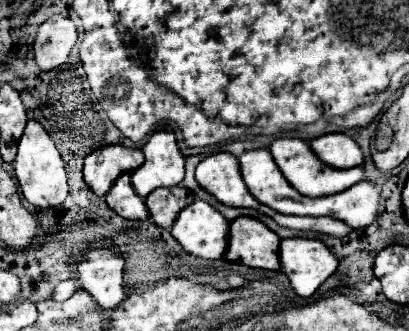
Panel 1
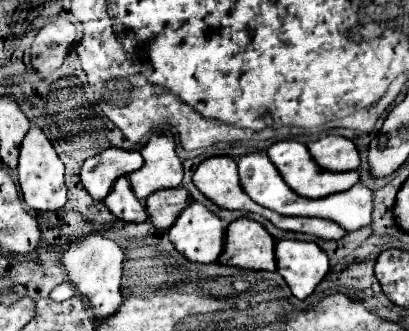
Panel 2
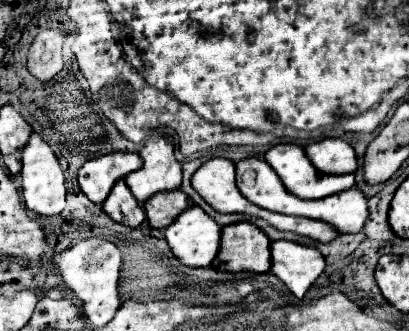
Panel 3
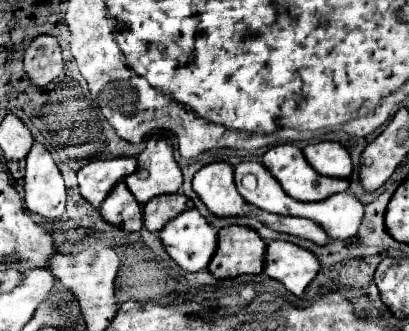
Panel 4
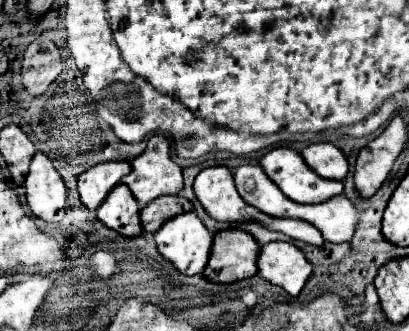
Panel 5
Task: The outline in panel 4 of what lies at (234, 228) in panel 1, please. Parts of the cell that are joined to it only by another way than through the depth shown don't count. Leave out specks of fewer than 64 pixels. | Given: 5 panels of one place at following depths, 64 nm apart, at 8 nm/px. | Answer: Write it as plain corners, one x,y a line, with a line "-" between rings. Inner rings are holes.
226,226
218,232
218,250
208,270
216,278
260,274
264,270
266,242
248,226

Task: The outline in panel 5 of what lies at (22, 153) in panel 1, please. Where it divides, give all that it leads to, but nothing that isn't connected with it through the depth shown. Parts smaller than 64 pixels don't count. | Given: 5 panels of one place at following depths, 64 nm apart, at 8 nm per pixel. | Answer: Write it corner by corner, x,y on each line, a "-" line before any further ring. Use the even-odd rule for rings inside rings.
36,152
30,162
30,172
24,180
26,202
34,216
46,222
60,222
64,218
66,186
44,152

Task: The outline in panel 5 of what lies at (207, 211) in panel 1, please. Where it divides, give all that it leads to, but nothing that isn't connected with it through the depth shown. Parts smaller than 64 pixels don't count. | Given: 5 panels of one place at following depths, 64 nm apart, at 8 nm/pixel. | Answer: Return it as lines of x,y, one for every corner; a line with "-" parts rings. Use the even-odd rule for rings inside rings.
184,212
168,220
156,234
160,254
182,274
194,276
204,270
210,258
214,234
204,226
196,212

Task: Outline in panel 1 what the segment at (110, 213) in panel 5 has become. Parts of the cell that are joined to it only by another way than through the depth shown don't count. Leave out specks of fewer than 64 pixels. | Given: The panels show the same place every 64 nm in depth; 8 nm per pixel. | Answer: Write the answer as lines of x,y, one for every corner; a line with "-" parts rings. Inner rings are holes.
124,172
120,180
116,180
116,184
110,188
110,194
106,194
106,202
116,214
120,214
126,220
148,220
150,218
150,212
144,200
132,188
128,172

